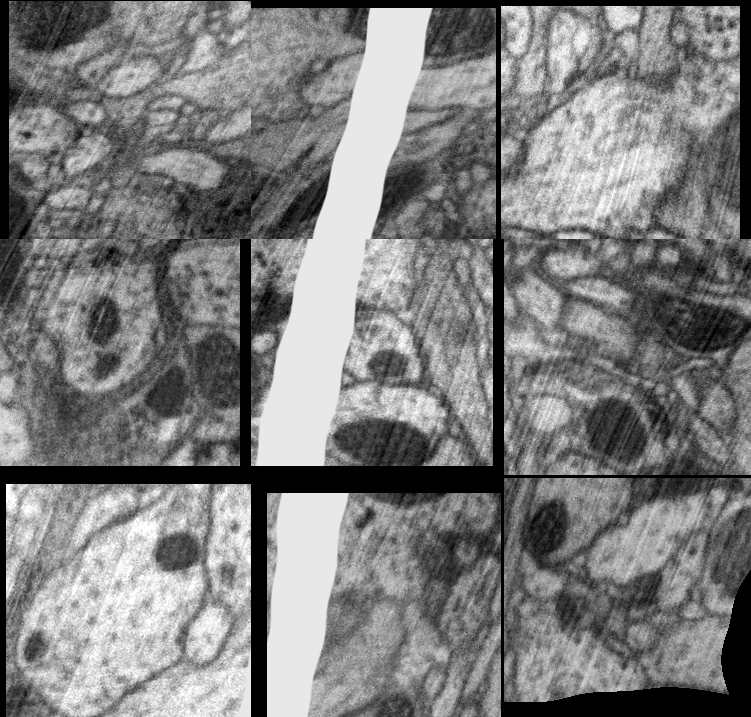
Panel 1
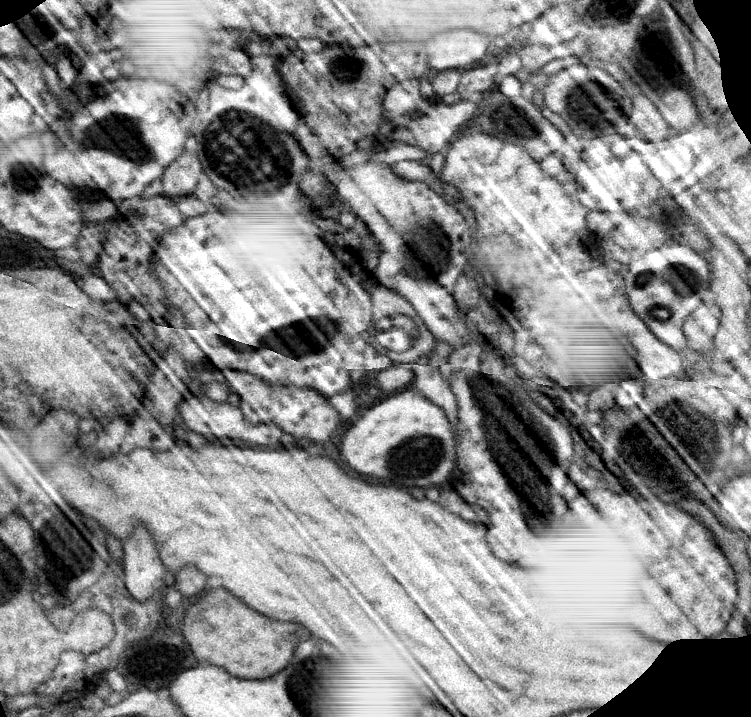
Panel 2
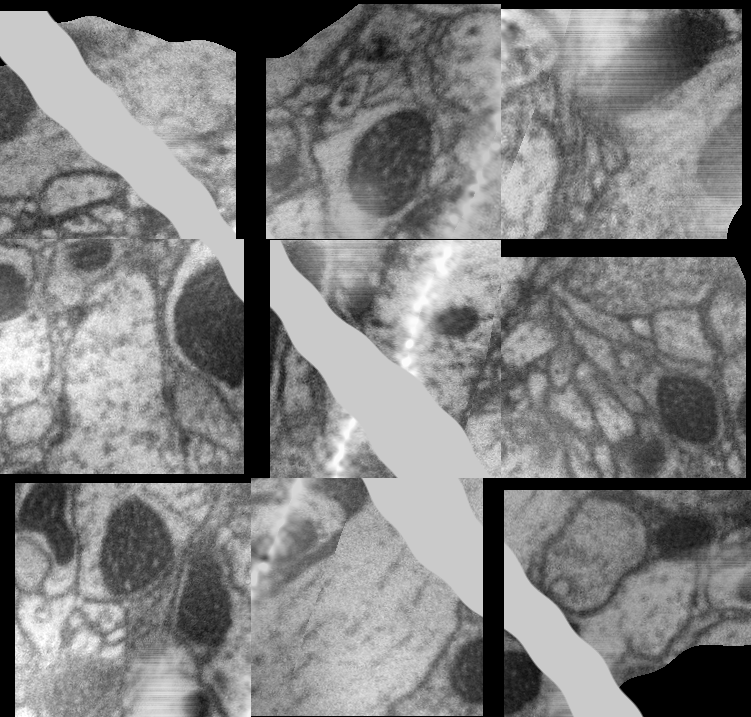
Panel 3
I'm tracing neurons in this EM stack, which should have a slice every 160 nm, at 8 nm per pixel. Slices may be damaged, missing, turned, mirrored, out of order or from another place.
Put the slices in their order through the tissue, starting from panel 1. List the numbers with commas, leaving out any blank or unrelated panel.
1, 3, 2

